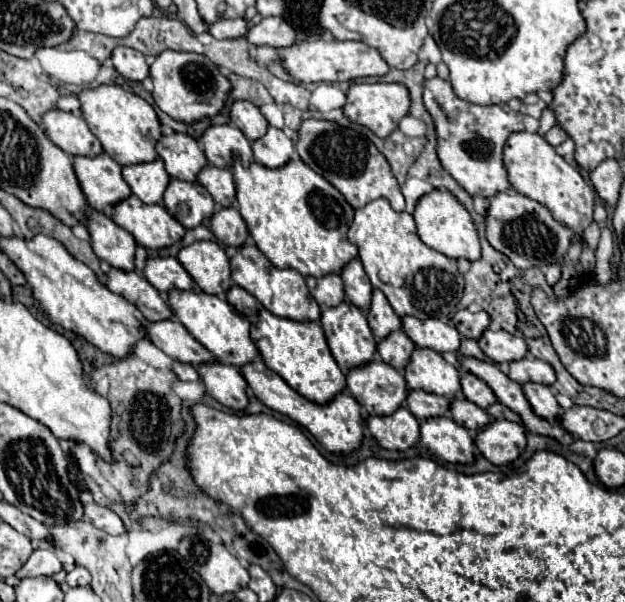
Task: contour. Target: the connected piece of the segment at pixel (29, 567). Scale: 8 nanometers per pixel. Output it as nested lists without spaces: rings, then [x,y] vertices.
[[[42,547],[42,549],[36,549],[30,555],[30,559],[20,567],[20,571],[16,573],[16,577],[18,579],[24,579],[24,577],[40,577],[40,575],[52,577],[60,569],[62,569],[62,563],[56,557],[56,551],[52,547]]]

